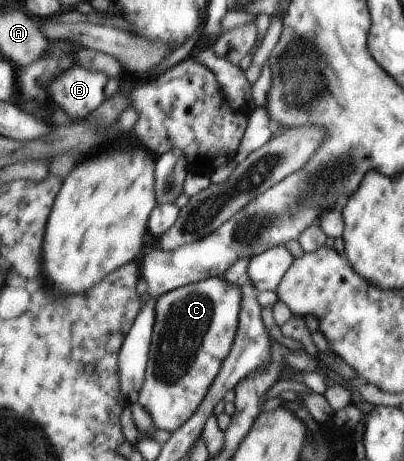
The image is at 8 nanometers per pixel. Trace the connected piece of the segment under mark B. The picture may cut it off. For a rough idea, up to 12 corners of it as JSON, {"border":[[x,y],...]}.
{"border":[[75,65],[49,87],[69,117],[82,120],[105,100],[109,77]]}

